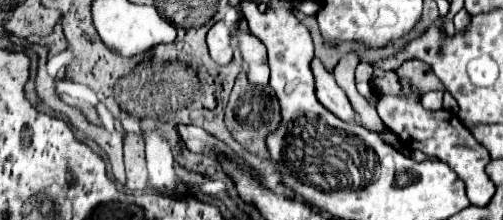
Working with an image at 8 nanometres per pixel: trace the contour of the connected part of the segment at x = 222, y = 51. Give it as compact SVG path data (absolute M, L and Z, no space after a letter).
M215 23L211 31L207 33L207 45L209 45L209 55L215 63L227 65L233 57L231 51L231 31L225 27L225 23Z

